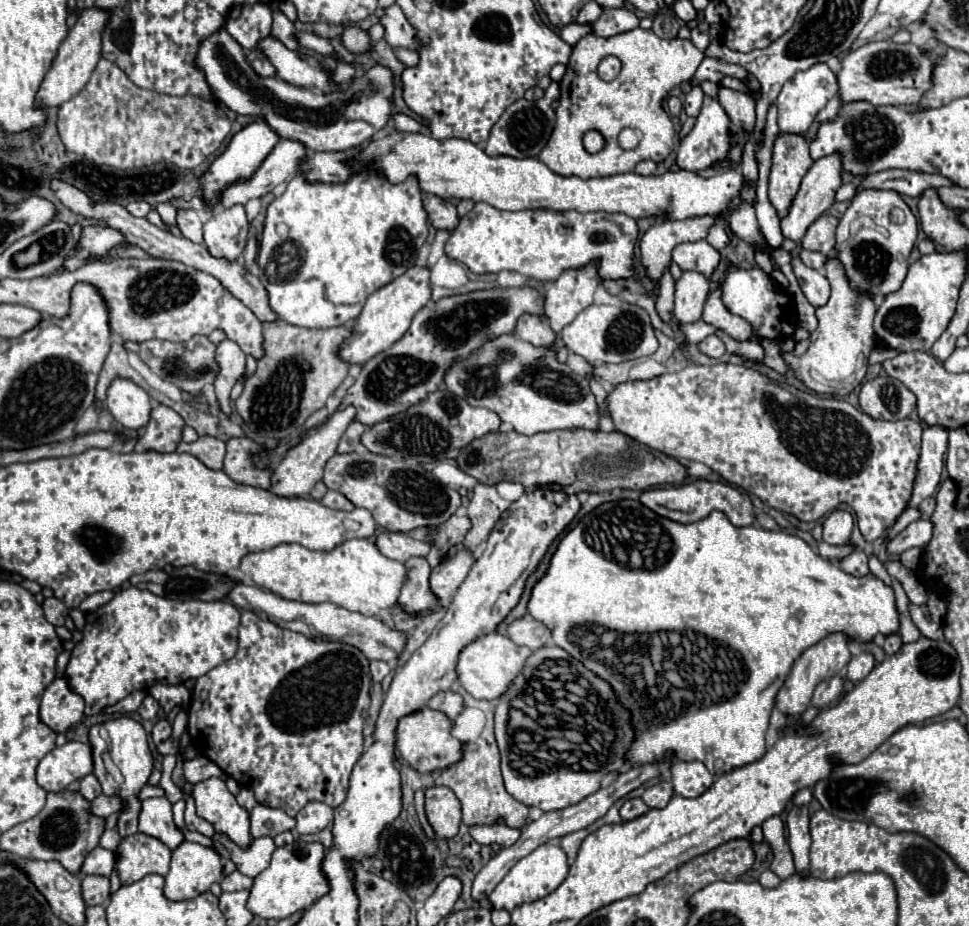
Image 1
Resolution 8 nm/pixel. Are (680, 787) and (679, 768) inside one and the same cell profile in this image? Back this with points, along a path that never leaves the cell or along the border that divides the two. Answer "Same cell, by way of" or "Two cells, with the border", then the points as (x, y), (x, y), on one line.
Same cell, by way of (680, 778)

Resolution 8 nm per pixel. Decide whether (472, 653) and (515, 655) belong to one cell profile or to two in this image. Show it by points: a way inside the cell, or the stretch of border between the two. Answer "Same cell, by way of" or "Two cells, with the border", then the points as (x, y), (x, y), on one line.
Same cell, by way of (494, 660)

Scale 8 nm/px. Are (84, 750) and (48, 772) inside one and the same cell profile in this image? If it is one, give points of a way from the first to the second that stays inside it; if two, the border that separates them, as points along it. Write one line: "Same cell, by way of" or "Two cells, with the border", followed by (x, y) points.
Same cell, by way of (73, 767), (64, 767)

